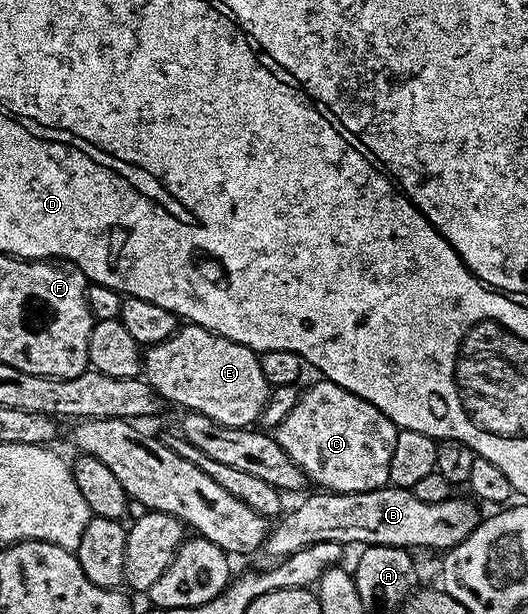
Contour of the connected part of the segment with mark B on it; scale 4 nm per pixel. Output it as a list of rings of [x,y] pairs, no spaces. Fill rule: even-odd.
[[[389,485],[362,493],[320,489],[315,493],[317,495],[302,500],[296,511],[288,511],[276,524],[281,523],[277,527],[275,524],[269,530],[262,548],[263,554],[269,555],[269,560],[282,560],[287,555],[298,553],[304,547],[312,547],[315,543],[360,543],[359,545],[364,547],[447,549],[470,537],[470,533],[474,533],[482,520],[482,513],[475,507],[477,504],[471,498],[468,500],[451,497],[438,501],[437,504],[430,504],[427,501],[420,501],[414,491],[407,487]]]

